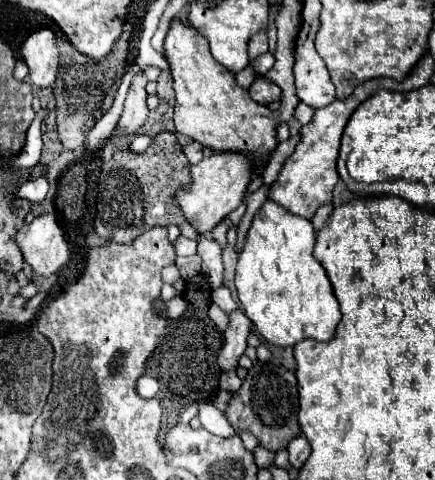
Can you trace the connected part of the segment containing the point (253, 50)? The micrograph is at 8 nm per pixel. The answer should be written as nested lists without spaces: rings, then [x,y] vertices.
[[[258,32],[256,36],[252,36],[252,40],[248,42],[248,58],[254,60],[256,56],[268,52],[268,38],[266,32]]]

